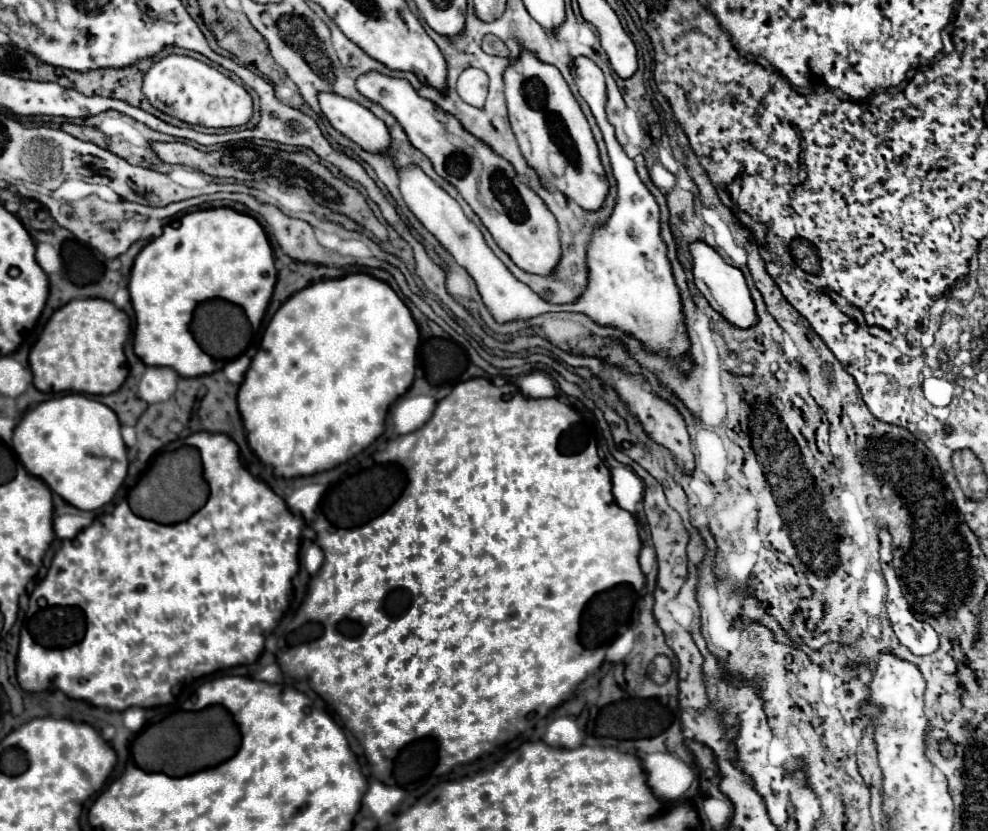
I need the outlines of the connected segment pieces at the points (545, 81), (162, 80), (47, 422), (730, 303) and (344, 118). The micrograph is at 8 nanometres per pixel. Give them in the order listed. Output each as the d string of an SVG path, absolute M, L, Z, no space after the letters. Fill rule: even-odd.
M523 49L505 69L503 79L509 121L527 163L539 173L545 187L555 185L561 193L573 197L583 209L597 211L607 197L609 185L591 127L561 71Z
M167 55L155 61L143 75L143 93L149 103L189 125L239 127L253 115L251 95L215 67L187 55Z
M67 393L39 403L35 409L23 415L13 433L13 449L25 469L43 479L53 493L61 495L67 503L83 511L93 511L107 505L127 476L127 447L121 439L121 423L117 415L103 403L79 393Z
M693 241L689 243L689 253L693 259L693 277L695 277L695 287L705 295L705 299L709 301L709 305L719 311L729 323L737 325L737 327L751 327L757 323L757 315L755 315L755 305L753 299L749 295L749 287L745 283L743 273L729 265L711 245L707 245L705 241Z
M319 93L319 105L329 123L367 151L387 147L387 127L361 103L337 93Z

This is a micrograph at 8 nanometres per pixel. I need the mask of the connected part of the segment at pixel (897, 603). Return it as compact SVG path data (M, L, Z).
M881 527L879 531L879 541L881 541L881 549L879 549L879 555L881 555L881 569L883 569L883 575L887 579L887 615L889 615L889 621L893 625L893 631L895 635L899 637L899 641L903 645L907 645L915 655L929 655L937 649L937 633L935 629L925 623L925 621L919 621L901 587L899 587L899 579L895 575L895 569L893 569L893 551L891 551L891 535L887 531L887 527Z

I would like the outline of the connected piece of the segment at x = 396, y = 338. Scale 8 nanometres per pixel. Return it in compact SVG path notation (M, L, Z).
M353 273L341 279L327 279L313 283L301 291L297 291L293 297L289 297L273 315L271 323L265 329L263 341L261 341L263 351L259 351L245 373L245 379L239 389L239 411L245 423L245 429L249 431L247 441L251 449L257 453L257 457L271 465L275 469L275 475L279 477L301 477L301 475L313 475L319 471L333 469L341 463L345 463L349 457L371 445L383 431L385 431L385 417L389 411L389 405L403 395L413 379L415 379L415 357L417 357L417 347L419 347L419 327L409 311L409 307L403 303L403 299L391 289L389 283L379 281L367 273Z

